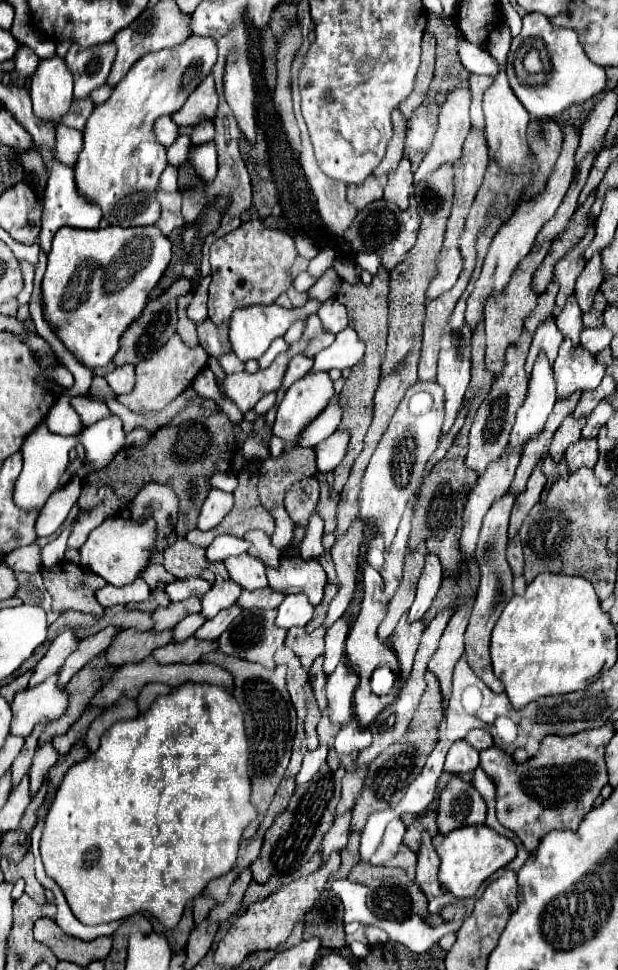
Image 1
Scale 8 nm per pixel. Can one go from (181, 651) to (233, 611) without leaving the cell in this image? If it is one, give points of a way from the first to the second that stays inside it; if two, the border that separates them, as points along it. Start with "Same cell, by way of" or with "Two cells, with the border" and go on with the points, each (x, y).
Two cells, with the border (195, 635), (196, 638), (217, 641)

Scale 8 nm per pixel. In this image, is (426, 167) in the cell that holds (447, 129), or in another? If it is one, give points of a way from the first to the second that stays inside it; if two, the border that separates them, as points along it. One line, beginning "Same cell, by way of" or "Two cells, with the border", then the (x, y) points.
Same cell, by way of (437, 148)

